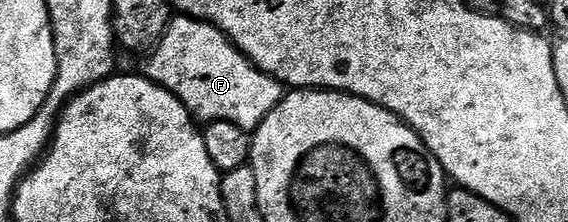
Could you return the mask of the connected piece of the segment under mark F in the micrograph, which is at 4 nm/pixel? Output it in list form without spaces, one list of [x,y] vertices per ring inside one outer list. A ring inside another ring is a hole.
[[[172,17],[151,56],[146,77],[173,92],[192,118],[203,124],[229,120],[253,132],[285,97],[284,83],[258,70],[219,29],[198,18]]]

